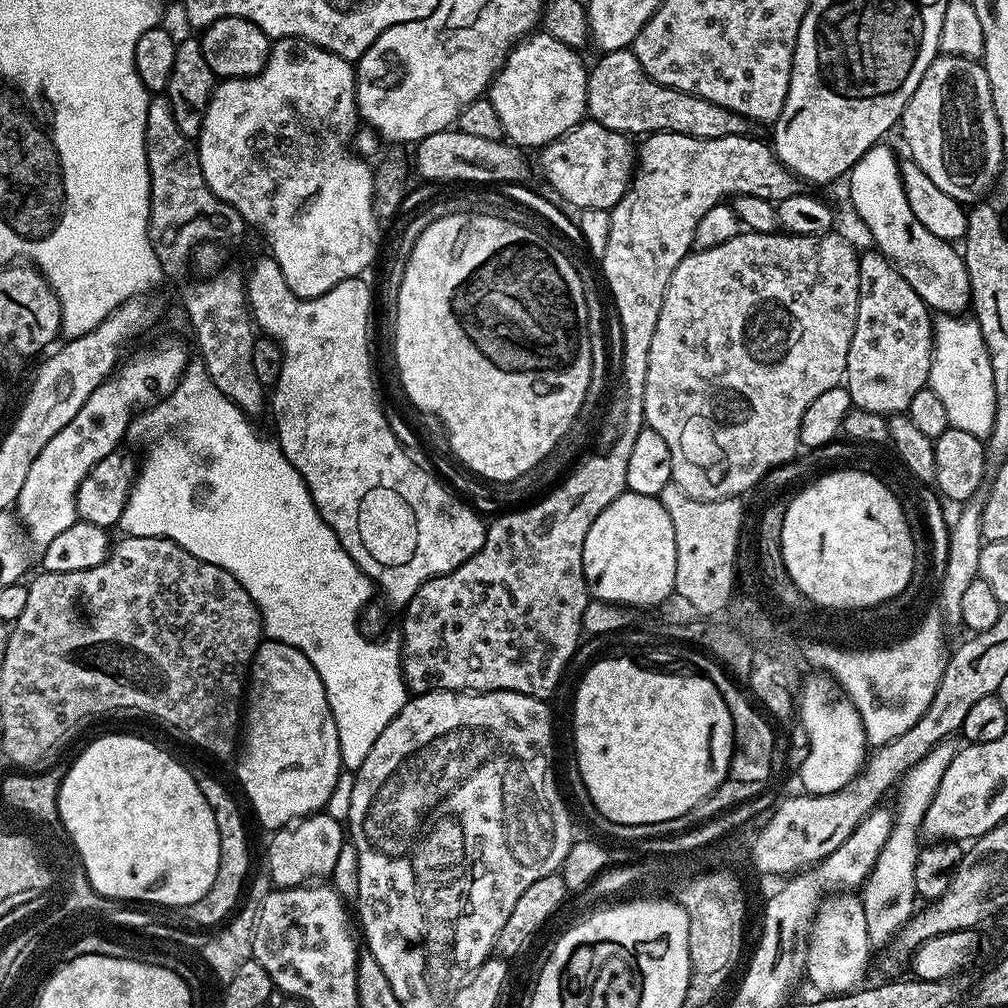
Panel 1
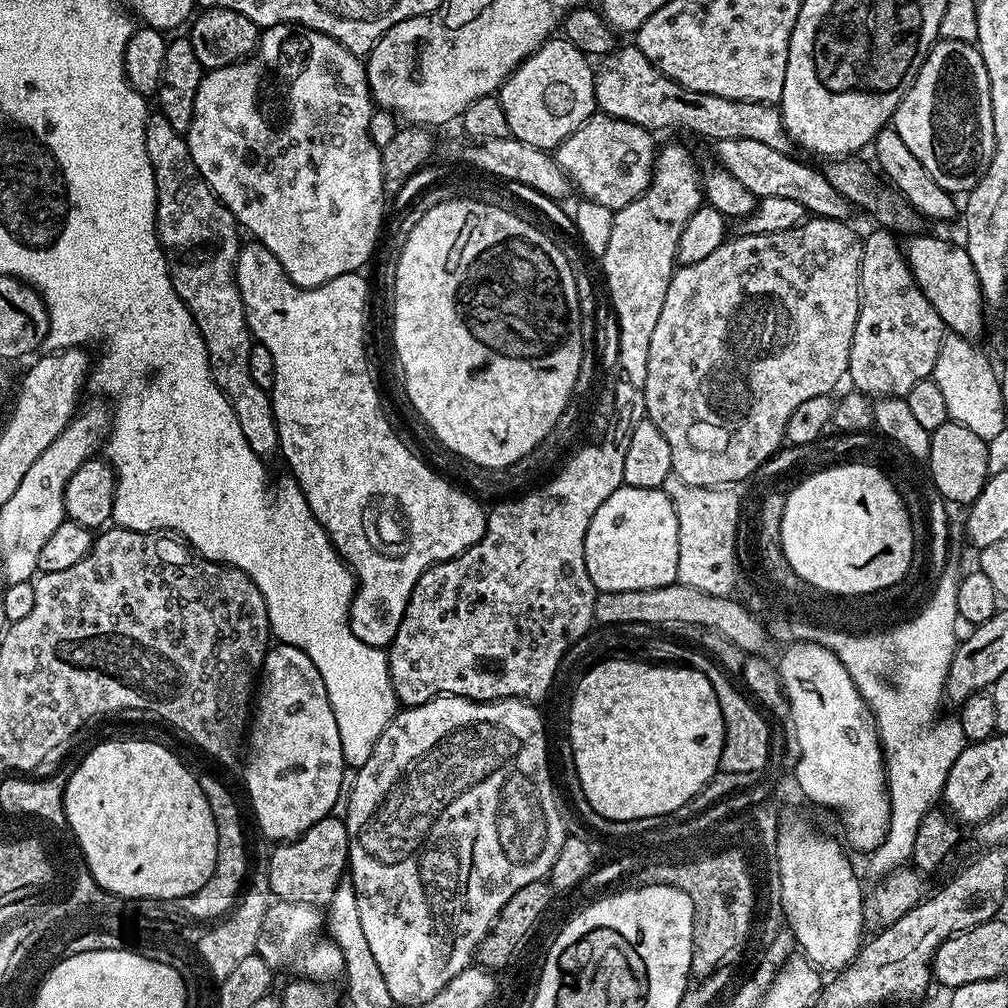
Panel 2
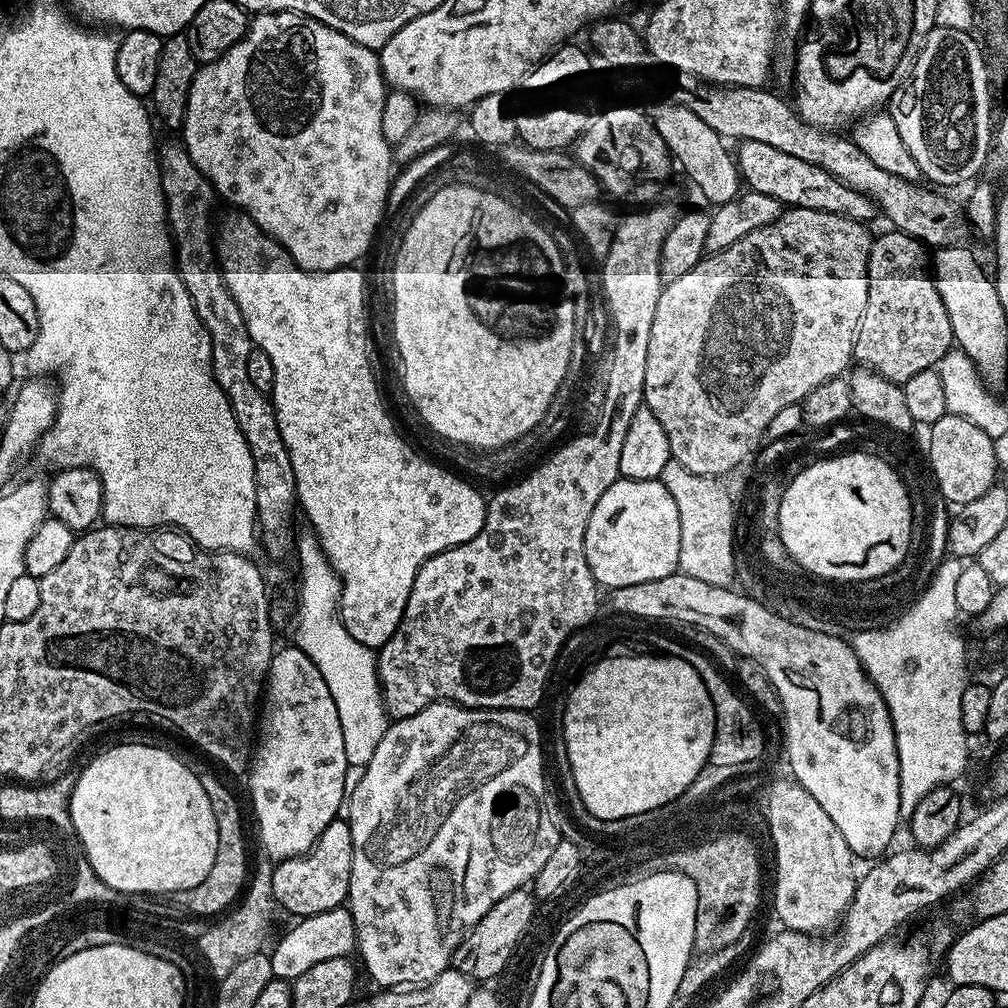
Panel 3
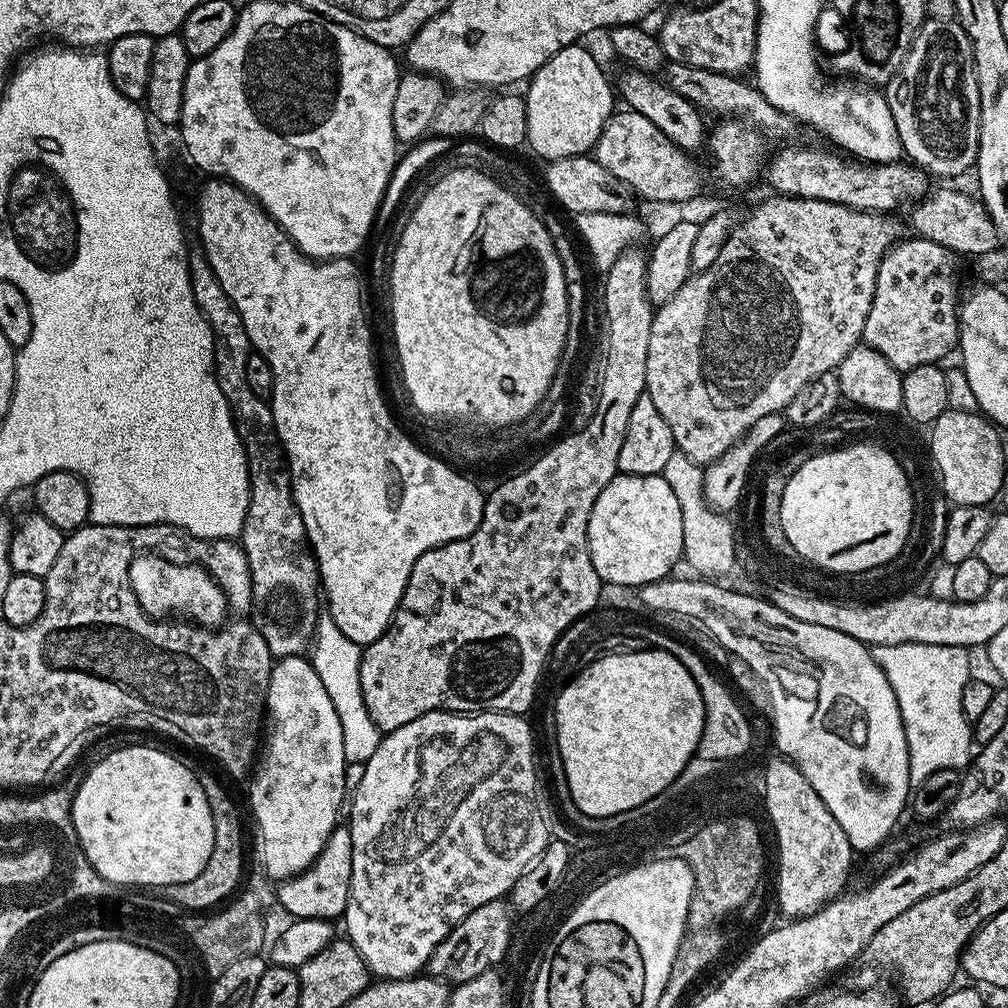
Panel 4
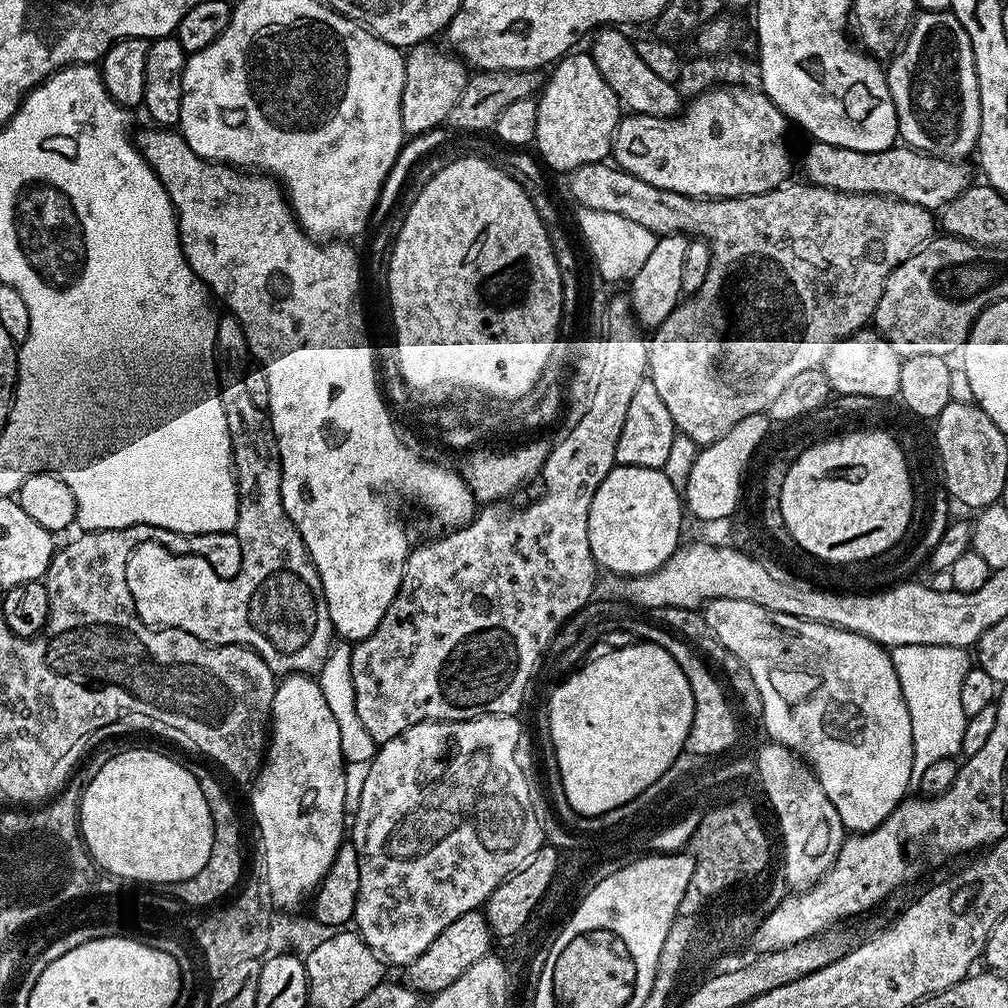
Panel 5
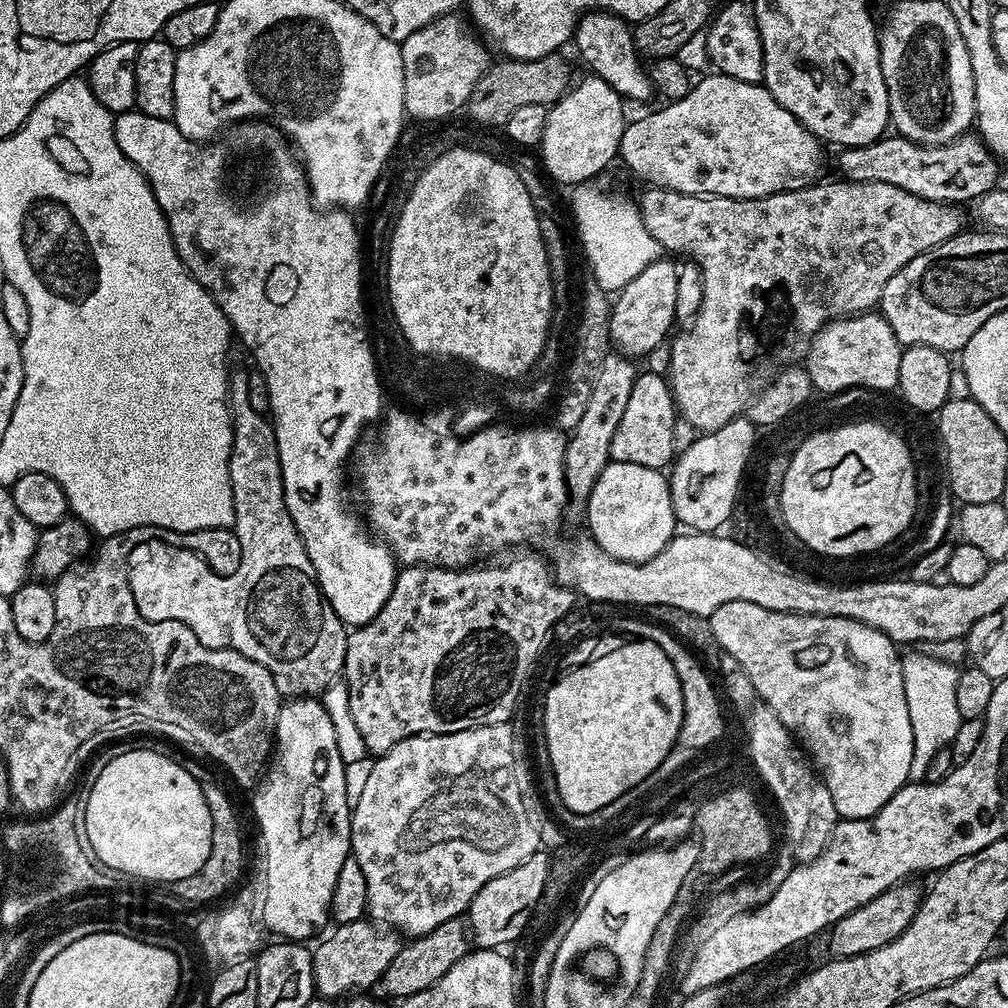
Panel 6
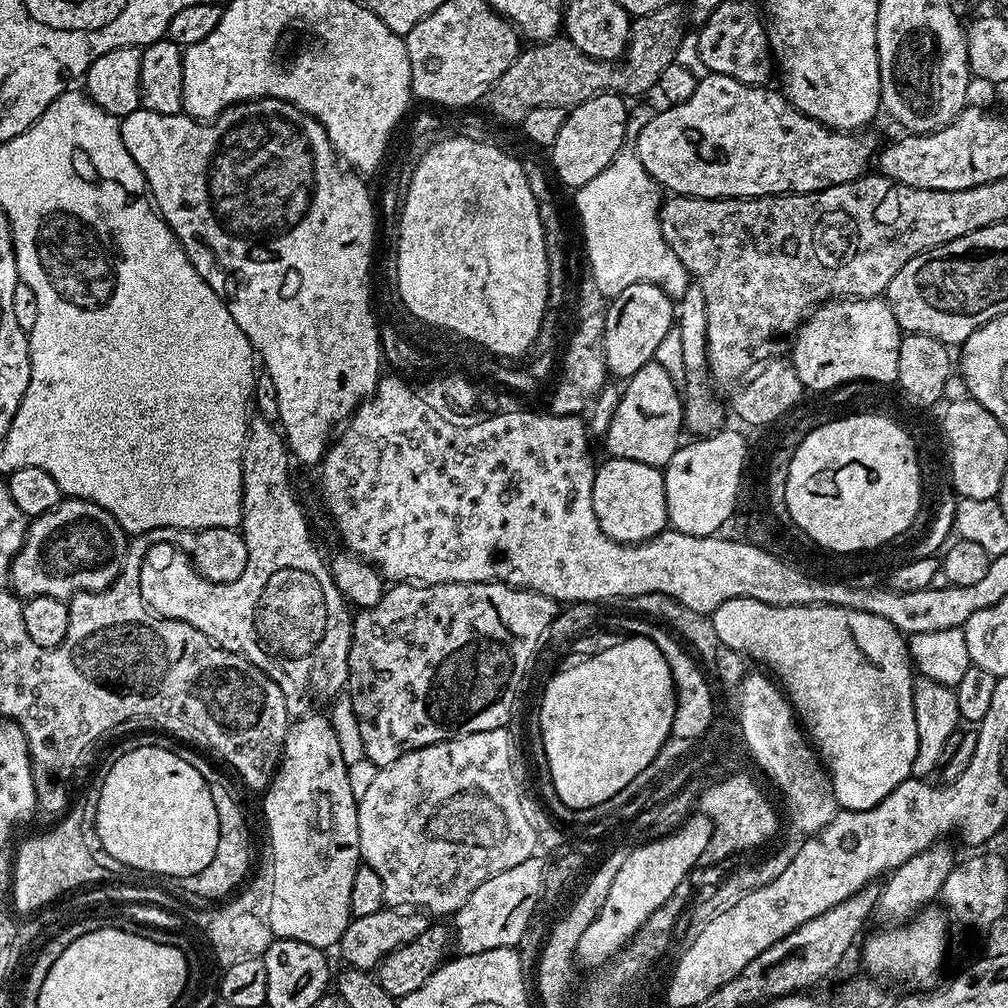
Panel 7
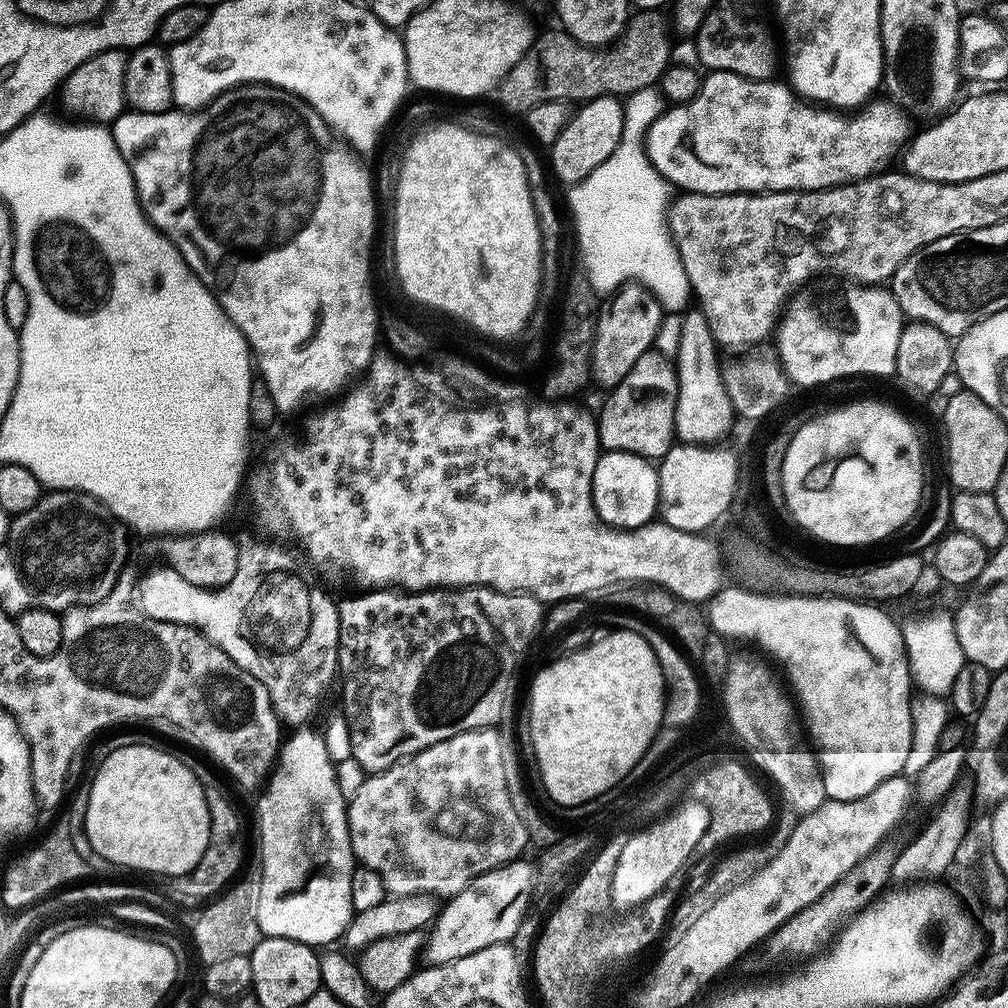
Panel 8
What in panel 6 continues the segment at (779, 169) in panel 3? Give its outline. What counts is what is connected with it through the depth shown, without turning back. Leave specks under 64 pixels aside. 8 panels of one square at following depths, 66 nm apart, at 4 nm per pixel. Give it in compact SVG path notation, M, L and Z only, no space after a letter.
M888 134L861 148L844 148L840 156L839 175L845 180L862 182L890 182L902 190L910 190L920 198L937 200L943 204L959 205L962 200L975 201L997 187L1001 165L979 135L965 134L948 141L947 144L918 144L899 134Z

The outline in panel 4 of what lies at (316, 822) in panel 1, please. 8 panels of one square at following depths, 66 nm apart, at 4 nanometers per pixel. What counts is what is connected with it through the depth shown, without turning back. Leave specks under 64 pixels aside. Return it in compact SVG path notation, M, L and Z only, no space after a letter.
M337 826L330 834L322 854L304 872L291 876L288 880L279 881L274 892L274 900L281 904L292 918L297 920L327 920L336 922L346 910L346 902L352 896L350 878L354 870L354 846L350 830L346 826Z

